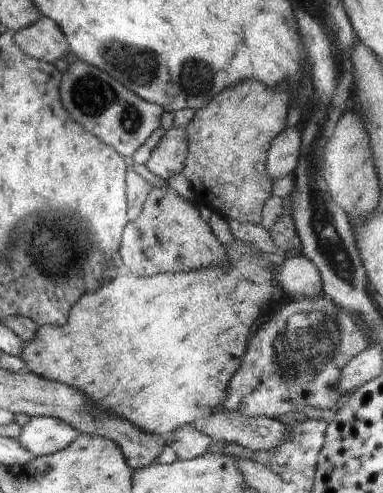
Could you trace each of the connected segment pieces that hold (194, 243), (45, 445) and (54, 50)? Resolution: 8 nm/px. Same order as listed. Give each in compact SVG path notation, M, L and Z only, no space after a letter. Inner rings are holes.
M169 186L153 187L144 201L142 214L128 221L122 231L118 263L123 263L136 276L156 273L176 273L222 266L226 262L226 248L212 233L208 222L200 216L195 203L184 200Z
M31 417L22 427L22 434L17 437L20 444L26 446L34 457L56 454L70 446L79 432L67 422L56 417Z
M40 17L34 24L14 33L14 40L28 56L54 64L60 58L72 58L66 36L48 17Z

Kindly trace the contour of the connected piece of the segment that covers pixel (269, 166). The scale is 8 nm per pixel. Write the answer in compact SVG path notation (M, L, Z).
M295 125L286 127L272 141L267 152L266 176L276 180L282 176L293 174L302 148L302 127Z

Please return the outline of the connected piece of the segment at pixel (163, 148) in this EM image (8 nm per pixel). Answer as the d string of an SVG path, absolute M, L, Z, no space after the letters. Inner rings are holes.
M184 128L165 131L146 162L146 168L156 176L168 180L170 176L183 172L188 152L188 138Z

